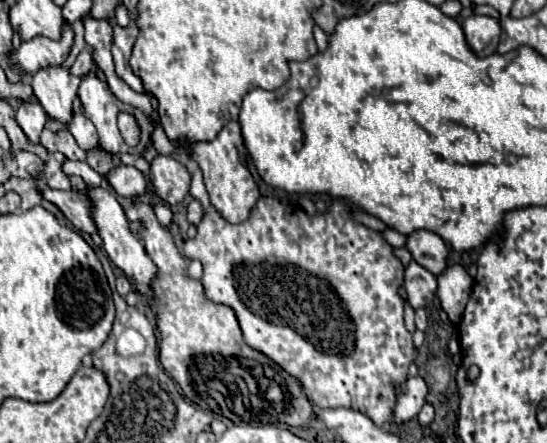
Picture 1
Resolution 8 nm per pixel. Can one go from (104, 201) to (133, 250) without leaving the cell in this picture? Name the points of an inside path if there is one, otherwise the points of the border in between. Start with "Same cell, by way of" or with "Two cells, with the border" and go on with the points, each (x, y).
Same cell, by way of (114, 227)

